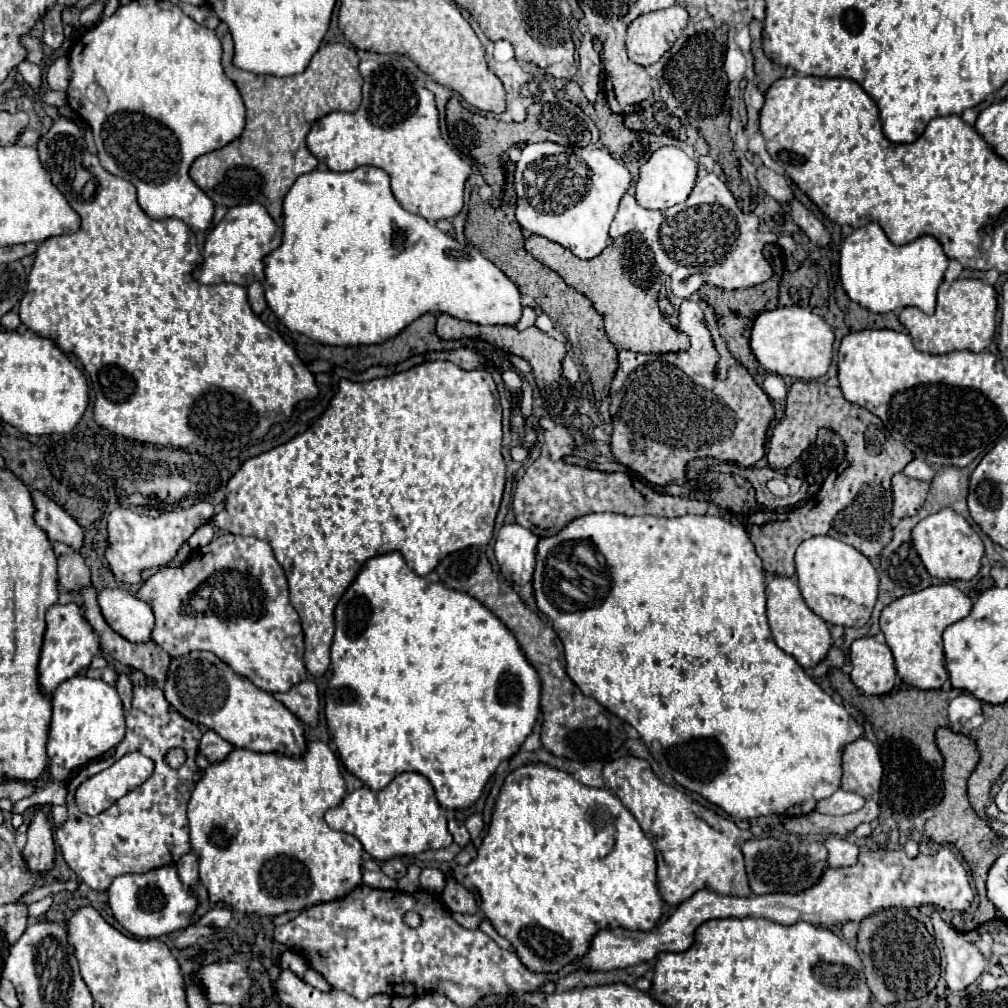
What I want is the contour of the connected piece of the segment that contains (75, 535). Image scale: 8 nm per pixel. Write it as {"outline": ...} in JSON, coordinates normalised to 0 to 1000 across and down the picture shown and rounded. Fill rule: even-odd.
{"outline":[[[31,487],[35,495],[35,517],[41,525],[47,527],[49,535],[57,535],[61,539],[66,539],[74,547],[80,547],[82,543],[82,525],[80,521],[55,497],[51,497],[47,491],[39,487]]]}

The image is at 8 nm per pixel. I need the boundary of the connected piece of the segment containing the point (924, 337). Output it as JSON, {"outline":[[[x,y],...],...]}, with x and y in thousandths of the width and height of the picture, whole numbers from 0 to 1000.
{"outline":[[[949,277],[945,281],[934,281],[930,291],[930,309],[928,313],[918,313],[910,305],[898,305],[892,313],[892,318],[898,322],[902,332],[906,334],[906,342],[910,348],[936,352],[951,346],[959,346],[965,350],[977,348],[987,332],[987,307],[989,307],[989,291],[983,283],[973,277]]]}

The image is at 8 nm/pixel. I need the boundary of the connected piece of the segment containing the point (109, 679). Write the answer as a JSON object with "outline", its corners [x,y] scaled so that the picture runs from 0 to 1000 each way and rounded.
{"outline":[[[104,662],[104,664],[88,664],[88,670],[98,672],[98,674],[102,674],[108,680],[114,680],[114,674],[116,674],[116,668],[110,662]]]}

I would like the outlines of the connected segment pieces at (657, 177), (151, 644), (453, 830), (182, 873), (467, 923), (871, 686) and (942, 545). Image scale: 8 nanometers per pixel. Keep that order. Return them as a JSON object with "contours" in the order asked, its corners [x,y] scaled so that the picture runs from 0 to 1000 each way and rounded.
{"contours":[[[[656,146],[634,166],[634,178],[630,182],[630,197],[640,207],[662,207],[680,199],[691,180],[691,160],[682,156],[674,146]]],[[[92,582],[82,584],[82,586],[80,586],[80,594],[82,594],[84,612],[86,612],[86,616],[92,620],[92,624],[96,626],[96,630],[98,630],[98,634],[100,634],[100,644],[102,644],[106,650],[110,650],[112,654],[116,654],[118,658],[142,666],[144,672],[156,676],[158,680],[164,678],[164,674],[166,674],[166,662],[168,662],[168,658],[170,658],[170,650],[166,650],[166,646],[162,646],[154,636],[146,636],[146,638],[130,638],[130,636],[122,634],[118,628],[114,628],[114,626],[106,620],[106,616],[102,614],[102,610],[100,610],[100,604],[98,604],[98,600],[96,600],[96,588],[94,588]]],[[[445,814],[445,826],[449,828],[449,834],[455,838],[455,840],[461,840],[465,836],[465,824],[459,816],[455,814]]],[[[191,846],[182,848],[176,856],[176,864],[178,864],[178,872],[184,880],[191,880],[197,874],[197,866],[195,866],[195,850]]],[[[451,906],[449,910],[451,910],[453,916],[457,916],[463,922],[473,922],[475,916],[479,914],[479,908],[457,908],[457,906]]],[[[866,632],[848,634],[842,646],[844,676],[858,689],[878,689],[888,682],[888,656],[884,644]]],[[[934,505],[928,511],[914,515],[906,523],[904,535],[906,535],[908,547],[912,549],[916,561],[920,563],[924,572],[930,572],[934,576],[947,576],[947,574],[961,576],[973,564],[975,539],[973,539],[969,527],[959,519],[959,515],[951,509],[947,509],[945,505]]]]}

